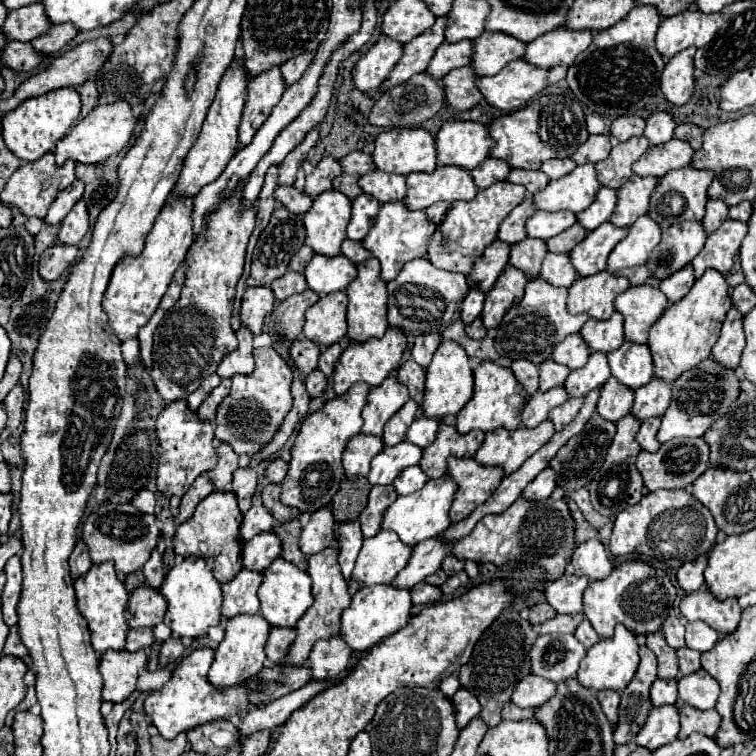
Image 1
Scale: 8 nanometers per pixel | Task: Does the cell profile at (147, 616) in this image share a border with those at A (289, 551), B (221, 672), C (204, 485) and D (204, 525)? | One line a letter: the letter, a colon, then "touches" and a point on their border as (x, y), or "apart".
A: apart
B: apart
C: apart
D: apart

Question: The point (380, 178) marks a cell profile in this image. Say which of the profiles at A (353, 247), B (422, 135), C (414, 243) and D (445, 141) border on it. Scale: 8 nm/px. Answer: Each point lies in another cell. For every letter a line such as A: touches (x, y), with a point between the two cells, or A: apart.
A: apart
B: touches (390, 172)
C: touches (392, 201)
D: apart

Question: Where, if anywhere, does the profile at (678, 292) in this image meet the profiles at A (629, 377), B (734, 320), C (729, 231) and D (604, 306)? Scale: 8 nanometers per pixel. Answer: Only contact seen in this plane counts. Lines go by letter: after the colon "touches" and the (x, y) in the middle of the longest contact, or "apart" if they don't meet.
A: apart
B: apart
C: touches (693, 270)
D: apart

